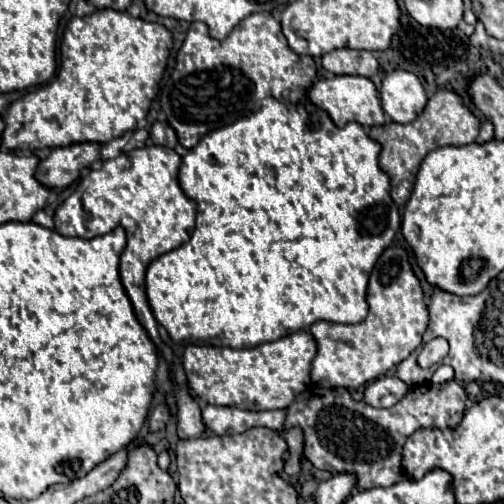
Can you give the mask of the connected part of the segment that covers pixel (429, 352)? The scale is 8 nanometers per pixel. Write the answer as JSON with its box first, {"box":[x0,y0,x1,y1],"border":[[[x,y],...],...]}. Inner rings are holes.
{"box":[417,338,449,366],"border":[[[433,338],[431,342],[427,342],[423,346],[423,350],[417,356],[417,364],[419,366],[433,366],[437,362],[441,362],[449,352],[449,344],[443,338]]]}

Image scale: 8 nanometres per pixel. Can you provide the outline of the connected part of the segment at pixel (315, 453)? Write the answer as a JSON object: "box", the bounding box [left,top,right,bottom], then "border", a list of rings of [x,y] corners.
{"box":[285,380,467,490],"border":[[[449,380],[445,384],[437,386],[413,386],[407,390],[407,396],[399,400],[399,404],[391,408],[373,408],[367,402],[355,402],[351,394],[345,388],[321,388],[321,386],[309,386],[305,392],[301,392],[293,404],[287,408],[287,422],[285,428],[299,426],[305,432],[305,456],[311,460],[311,464],[319,470],[327,470],[331,474],[339,472],[351,472],[357,476],[357,486],[361,490],[369,488],[387,488],[393,486],[403,478],[403,464],[401,464],[401,452],[405,440],[415,434],[419,428],[439,428],[449,430],[457,428],[459,420],[465,412],[465,400],[467,392],[461,384],[455,380]]]}

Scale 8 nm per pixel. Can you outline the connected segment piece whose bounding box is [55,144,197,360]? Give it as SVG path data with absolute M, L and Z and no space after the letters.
M157 144L119 154L81 178L75 192L55 212L55 230L63 236L95 238L107 234L107 230L115 226L125 228L127 248L125 256L121 256L121 282L133 302L139 322L145 326L157 348L165 352L167 360L171 360L171 350L161 342L157 332L159 324L145 294L145 270L157 256L185 244L195 228L197 208L179 186L179 166L181 156L175 150Z

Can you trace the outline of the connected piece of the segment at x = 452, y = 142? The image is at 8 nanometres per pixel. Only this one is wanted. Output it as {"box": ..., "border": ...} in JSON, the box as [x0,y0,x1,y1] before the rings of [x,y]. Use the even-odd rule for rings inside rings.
{"box":[369,88,479,206],"border":[[[439,88],[427,102],[425,110],[409,124],[397,124],[397,122],[387,122],[383,126],[373,126],[369,136],[377,140],[383,150],[379,156],[381,168],[389,174],[391,178],[391,196],[395,204],[403,206],[411,192],[413,192],[413,182],[419,172],[421,160],[435,148],[441,146],[463,146],[475,142],[479,134],[479,118],[465,106],[463,98],[451,90]]]}

